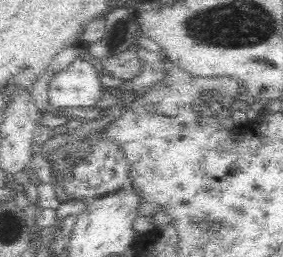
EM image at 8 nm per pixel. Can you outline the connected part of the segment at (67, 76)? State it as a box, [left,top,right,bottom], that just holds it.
[48,57,104,111]

